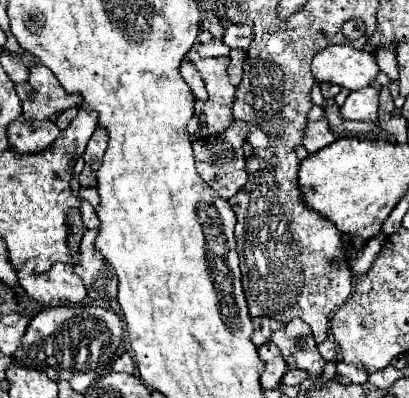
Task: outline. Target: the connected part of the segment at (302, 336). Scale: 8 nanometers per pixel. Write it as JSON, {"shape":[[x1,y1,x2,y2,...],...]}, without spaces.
{"shape":[[300,318,290,320,282,330,274,332,270,340,278,346,290,370,306,370,312,380,322,374,324,358,316,348,310,326]]}

